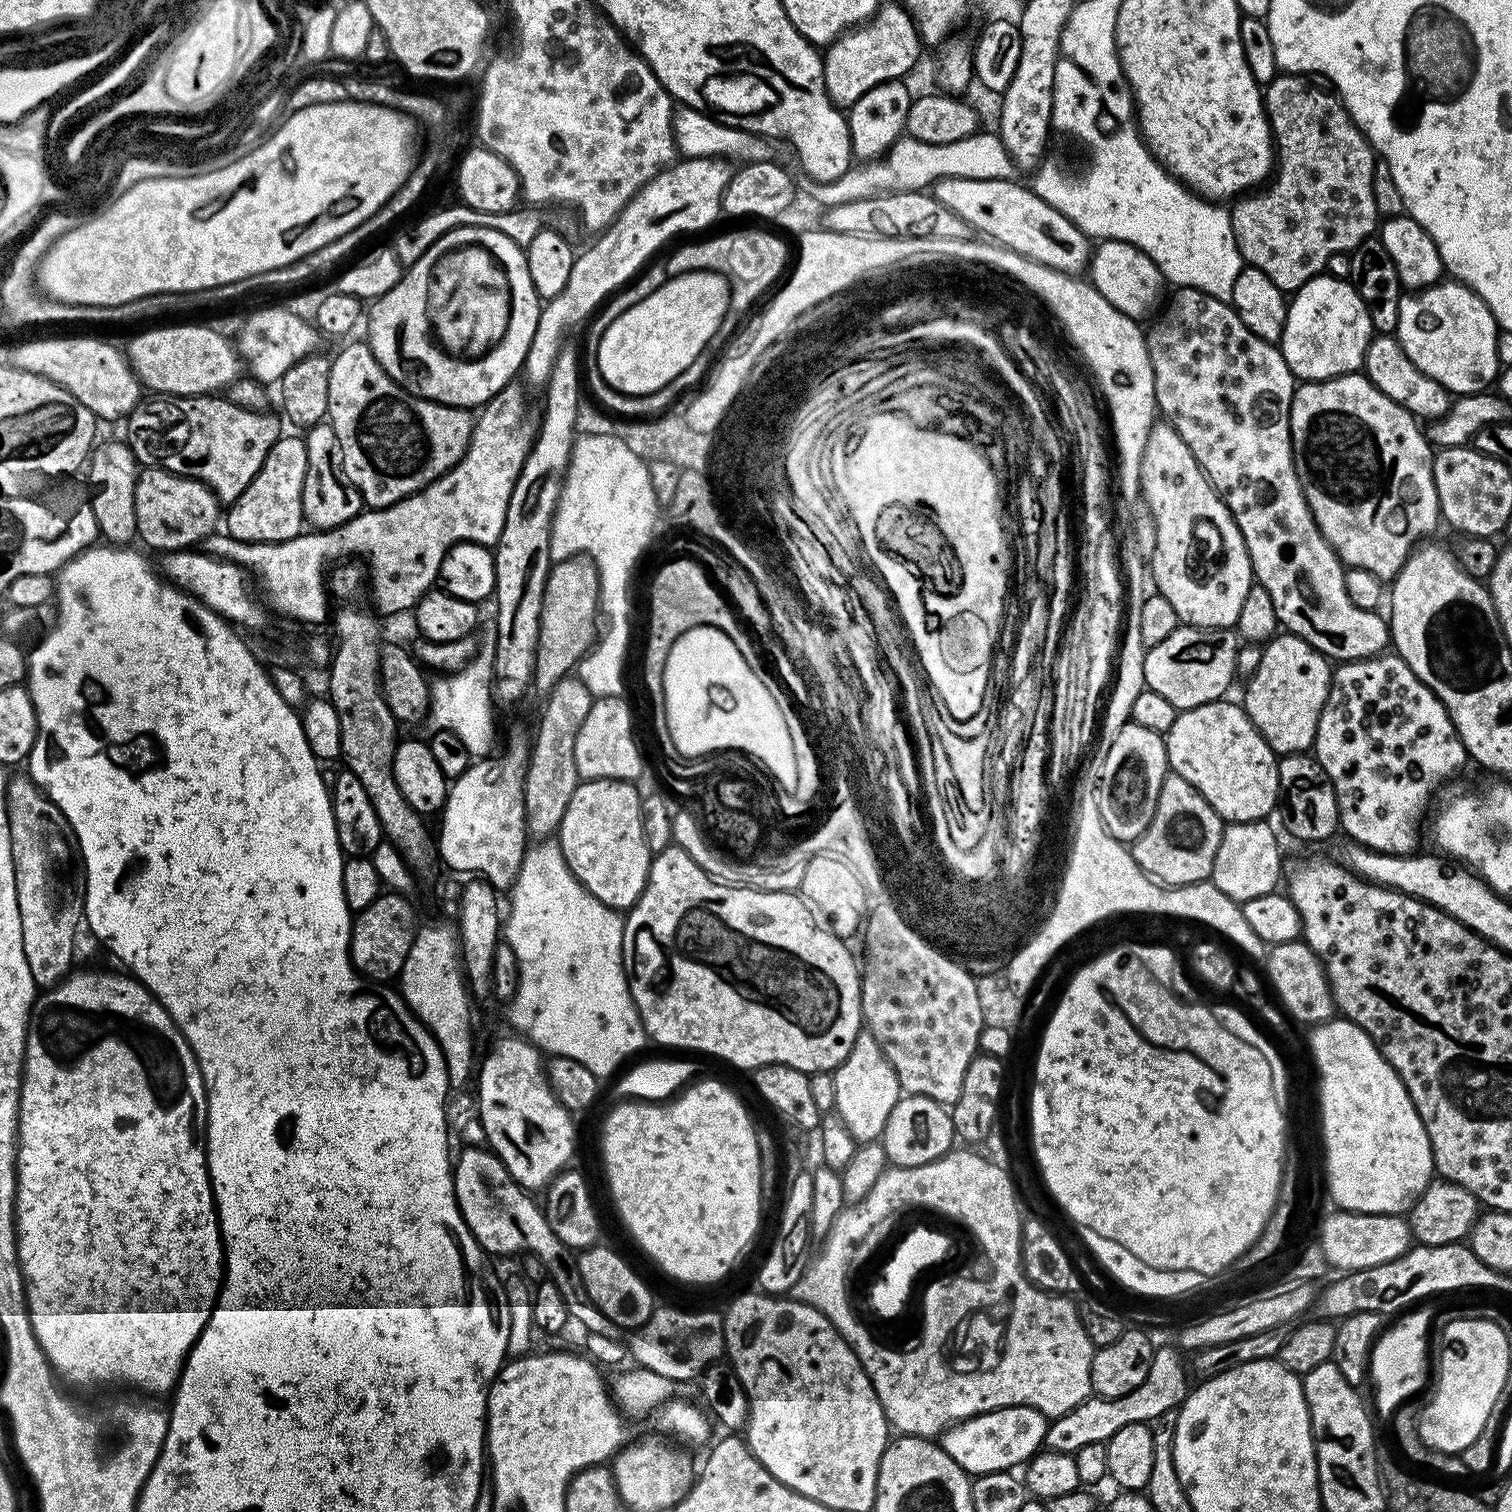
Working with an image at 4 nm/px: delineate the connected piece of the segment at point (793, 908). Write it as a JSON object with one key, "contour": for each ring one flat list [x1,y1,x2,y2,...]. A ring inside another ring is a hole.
{"contour":[[670,846,655,853,648,871,648,881,644,893,636,900,636,905,627,909,624,921,622,950,624,973,628,975,628,989,636,1003,636,1012,644,1024,644,1031,660,1044,668,1048,693,1048,696,1052,709,1052,729,1060,736,1068,755,1070,763,1064,785,1064,794,1066,799,1072,832,1072,844,1063,850,1050,856,1045,856,1038,862,1031,860,1015,860,982,862,979,858,960,852,957,845,941,833,936,831,931,816,925,817,917,813,909,795,891,757,890,751,886,733,886,713,880,704,869,694,862,685,848]]}

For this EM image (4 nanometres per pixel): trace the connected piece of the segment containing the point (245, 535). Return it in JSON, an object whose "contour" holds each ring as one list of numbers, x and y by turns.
{"contour":[[288,434,281,435,280,439,274,442,274,446,268,451,266,458,256,477,250,482,250,486,246,486,246,490,242,492,240,497,231,503,229,510,226,512,226,524,228,520,228,528,226,528,227,535,233,536,235,540,245,540,246,542,254,542,255,544,273,544,274,542,286,542,290,538,301,535,305,531,306,521,304,519,304,511,302,510,302,490,306,482,306,466,308,459,306,458,306,446,304,445,305,437,300,434,299,436,288,436]]}

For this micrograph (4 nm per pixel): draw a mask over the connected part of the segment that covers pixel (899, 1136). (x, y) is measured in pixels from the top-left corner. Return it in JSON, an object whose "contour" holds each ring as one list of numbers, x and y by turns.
{"contour":[[901,1095,890,1110,890,1118,884,1127,882,1143,888,1155,889,1165,897,1168,920,1168,945,1156,953,1147,952,1117,945,1105,925,1096]]}

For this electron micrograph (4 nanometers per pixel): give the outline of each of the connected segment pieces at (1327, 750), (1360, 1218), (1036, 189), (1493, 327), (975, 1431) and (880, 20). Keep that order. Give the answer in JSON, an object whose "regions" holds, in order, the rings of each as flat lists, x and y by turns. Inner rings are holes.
{"regions":[[[1399,654,1388,655,1369,656,1367,660,1350,660,1341,663,1333,671,1332,685,1328,687,1328,697,1318,718,1314,757,1329,776,1333,786,1337,798,1337,810,1340,812,1339,827,1342,832,1345,832,1344,836,1372,852,1384,853,1388,856,1406,856,1417,851,1416,835,1420,832,1420,823,1424,820,1424,811,1427,810,1432,795,1439,790,1440,784,1446,783,1451,776,1458,775,1463,770,1464,763,1469,763,1470,757,1464,749,1464,743,1460,741,1460,735,1456,733,1454,722,1444,709,1444,703,1415,676,1414,670,1410,670,1410,666]],[[1336,1210,1328,1214,1328,1224,1324,1228,1324,1247,1329,1265,1344,1274,1390,1263,1403,1256,1412,1243,1407,1219,1400,1214]],[[1133,94,1128,96,1128,112,1120,108,1120,116,1116,116,1112,108,1096,108,1096,112,1092,112,1092,132,1088,132,1088,120,1084,120,1084,132,1080,132,1080,124,1076,124,1076,128,1068,128,1068,124,1072,124,1072,120,1064,120,1064,124,1060,124,1060,116,1052,116,1052,128,1057,133,1073,138,1088,148,1088,166,1082,178,1074,178,1068,176,1056,163,1045,161,1035,171,1034,182,1030,184,1035,195,1061,212,1073,224,1077,224,1085,236,1094,240,1098,238,1100,242,1121,240,1142,249,1156,263,1169,285,1181,288,1200,285,1206,294,1219,300,1231,301,1242,261,1229,209,1196,195,1156,160,1144,143,1139,129]],[[1441,282,1408,294,1408,349,1406,358,1434,382,1456,396,1491,389,1502,371,1498,358,1498,325,1488,303,1459,282]],[[1015,1404,1009,1408,983,1412,947,1425,939,1433,938,1443,943,1452,950,1454,950,1458,958,1462,962,1471,973,1477,985,1476,988,1472,1019,1469,1031,1460,1045,1447,1044,1439,1049,1423,1049,1417,1043,1416,1038,1409,1025,1404]],[[899,2,881,3,871,20,836,37,823,53,824,90,833,105,851,106,874,86,907,77,922,51,916,21]]]}

